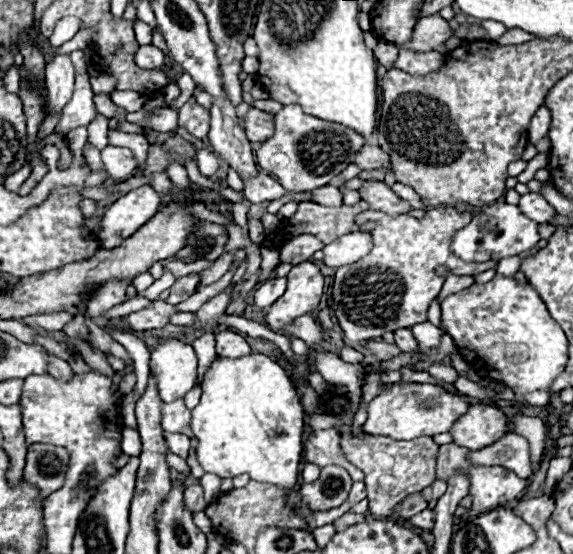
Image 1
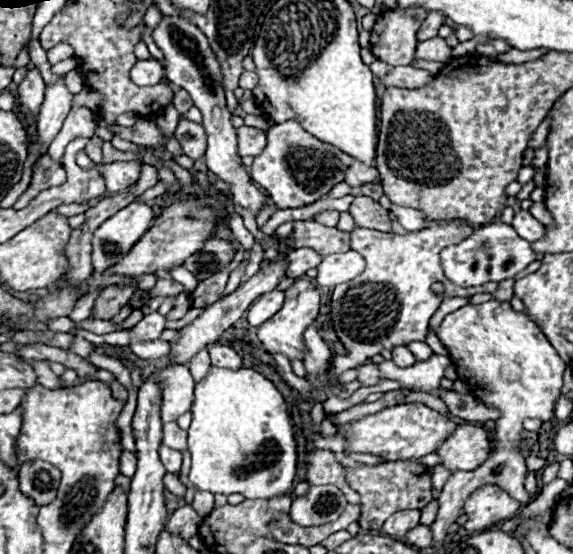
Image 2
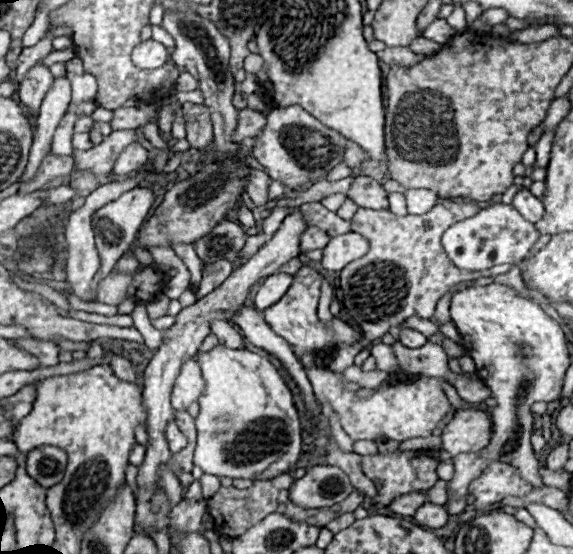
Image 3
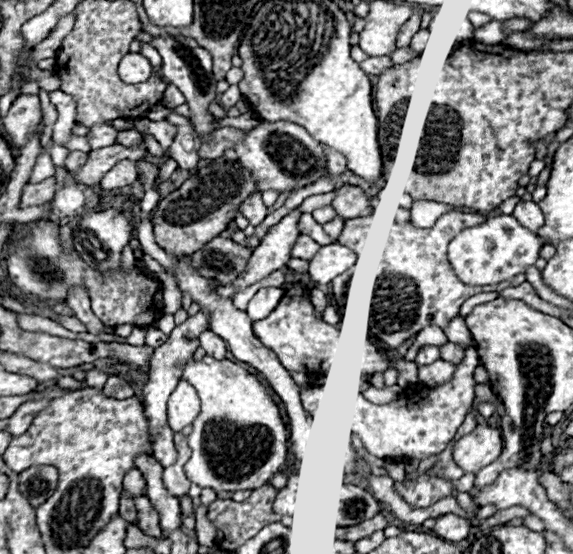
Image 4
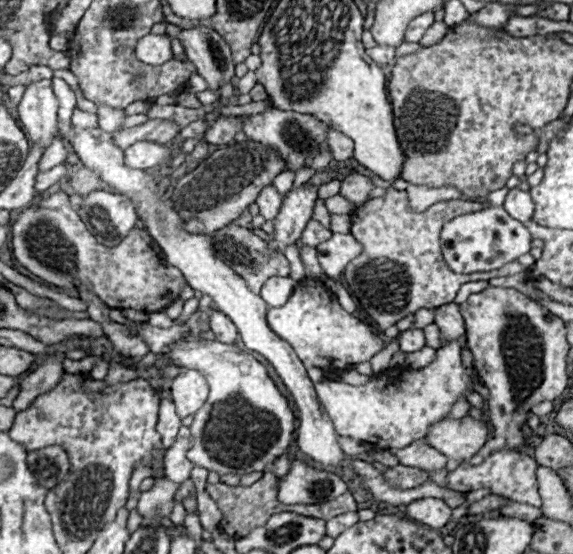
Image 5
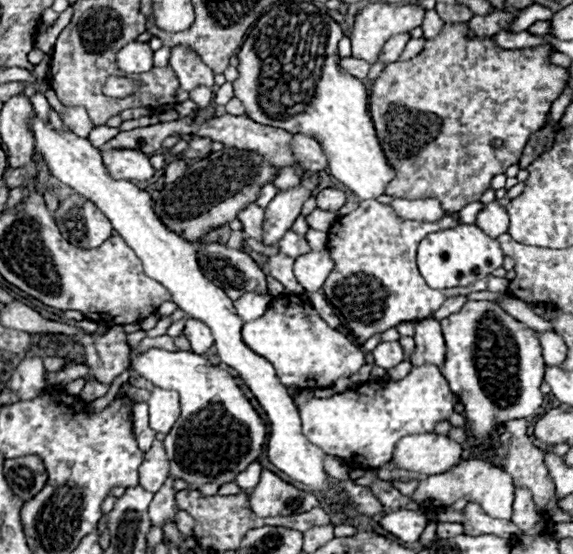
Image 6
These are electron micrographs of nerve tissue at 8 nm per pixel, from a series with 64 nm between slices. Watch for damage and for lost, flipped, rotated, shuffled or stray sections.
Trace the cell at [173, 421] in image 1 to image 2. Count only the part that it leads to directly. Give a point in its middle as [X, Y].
[174, 437]

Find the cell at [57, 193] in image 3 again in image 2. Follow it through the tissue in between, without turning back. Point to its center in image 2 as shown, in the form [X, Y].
[67, 210]

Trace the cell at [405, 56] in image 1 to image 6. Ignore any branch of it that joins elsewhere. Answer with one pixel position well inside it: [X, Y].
[359, 69]

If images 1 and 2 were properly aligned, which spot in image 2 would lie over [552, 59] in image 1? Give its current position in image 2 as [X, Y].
[549, 79]

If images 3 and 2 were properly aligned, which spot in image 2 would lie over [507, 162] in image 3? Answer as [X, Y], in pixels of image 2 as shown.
[503, 182]

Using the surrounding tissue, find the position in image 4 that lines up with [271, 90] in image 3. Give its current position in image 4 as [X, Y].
[256, 103]

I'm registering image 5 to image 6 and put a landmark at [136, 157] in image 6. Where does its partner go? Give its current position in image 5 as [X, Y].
[157, 145]

